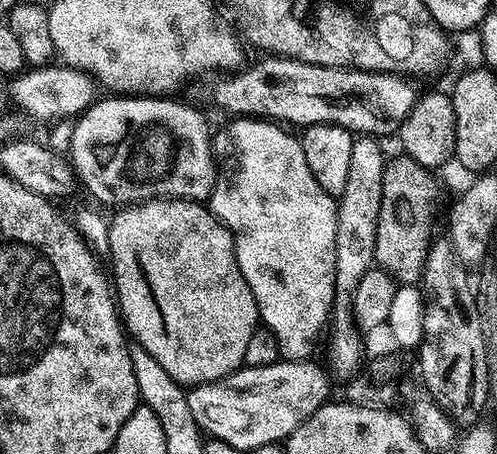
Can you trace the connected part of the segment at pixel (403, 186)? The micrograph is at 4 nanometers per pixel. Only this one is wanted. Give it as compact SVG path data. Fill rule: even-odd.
M397 154L384 165L382 178L382 210L376 223L375 263L395 276L401 285L415 285L423 277L426 254L431 246L432 211L440 188L429 169L423 168L408 156Z

